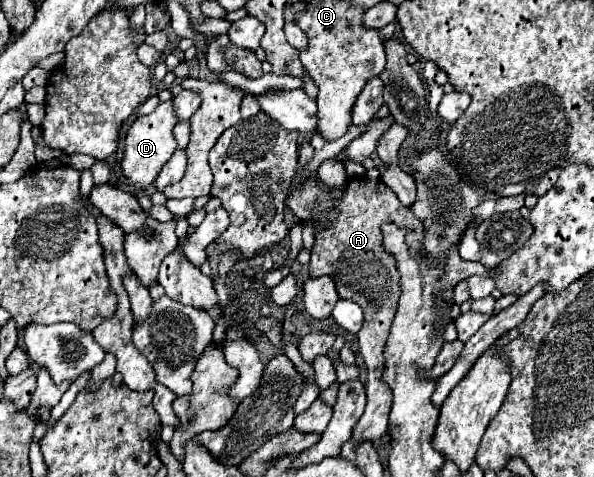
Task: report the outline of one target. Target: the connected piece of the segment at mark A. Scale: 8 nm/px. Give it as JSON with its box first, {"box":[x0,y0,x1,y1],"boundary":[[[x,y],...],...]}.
{"box":[310,178,422,440],"boundary":[[[352,178],[348,182],[346,196],[338,202],[338,220],[326,230],[316,232],[316,242],[312,248],[310,260],[310,276],[328,274],[336,282],[336,290],[340,298],[350,298],[358,302],[364,310],[364,326],[358,332],[360,354],[368,366],[368,404],[366,412],[354,426],[352,436],[356,440],[378,440],[388,430],[388,412],[390,412],[390,388],[382,384],[382,354],[386,336],[390,330],[390,318],[394,318],[394,304],[398,304],[398,270],[394,268],[394,258],[382,248],[382,234],[380,224],[390,220],[398,222],[408,228],[406,244],[410,246],[412,256],[418,256],[422,248],[422,222],[412,216],[410,208],[402,206],[398,196],[382,182],[382,180],[368,180],[368,178]]]}

